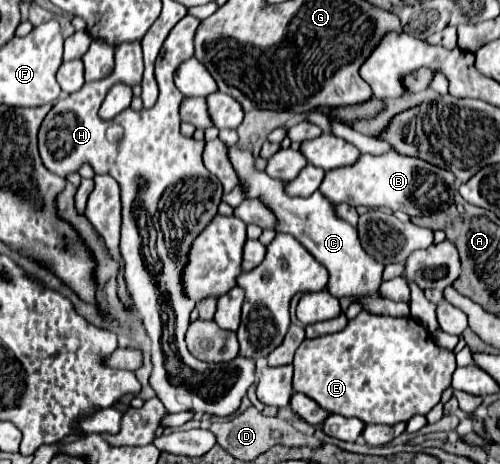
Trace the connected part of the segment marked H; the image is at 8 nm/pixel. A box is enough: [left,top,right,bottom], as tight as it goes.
[39,16,255,416]

